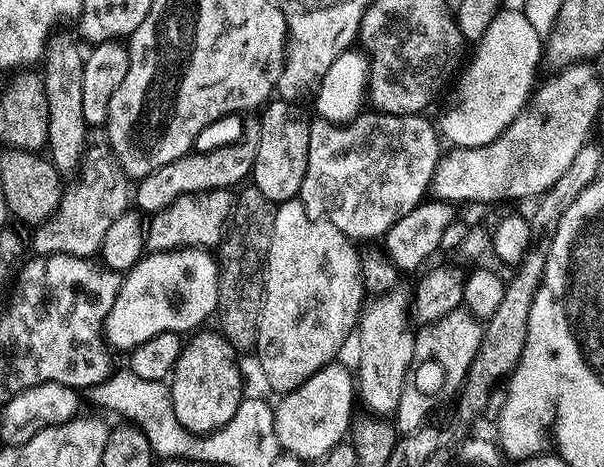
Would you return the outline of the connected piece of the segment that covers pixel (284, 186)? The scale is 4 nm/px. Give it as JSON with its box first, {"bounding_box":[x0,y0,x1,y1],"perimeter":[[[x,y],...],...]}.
{"bounding_box":[252,98,312,205],"perimeter":[[[275,98],[265,104],[261,112],[262,123],[257,124],[258,144],[252,183],[260,189],[260,193],[264,193],[264,197],[268,197],[268,201],[272,201],[275,205],[299,198],[298,190],[308,169],[308,133],[312,119],[300,108],[298,103]]]}

